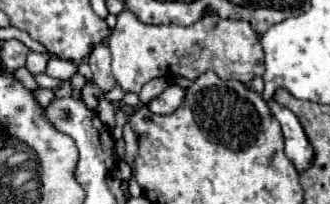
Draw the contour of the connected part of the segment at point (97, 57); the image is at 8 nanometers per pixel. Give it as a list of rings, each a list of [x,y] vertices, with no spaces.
[[[105,43],[93,49],[93,53],[89,55],[89,65],[93,69],[93,81],[99,85],[103,93],[111,91],[117,85],[115,77],[111,75],[111,53]]]

